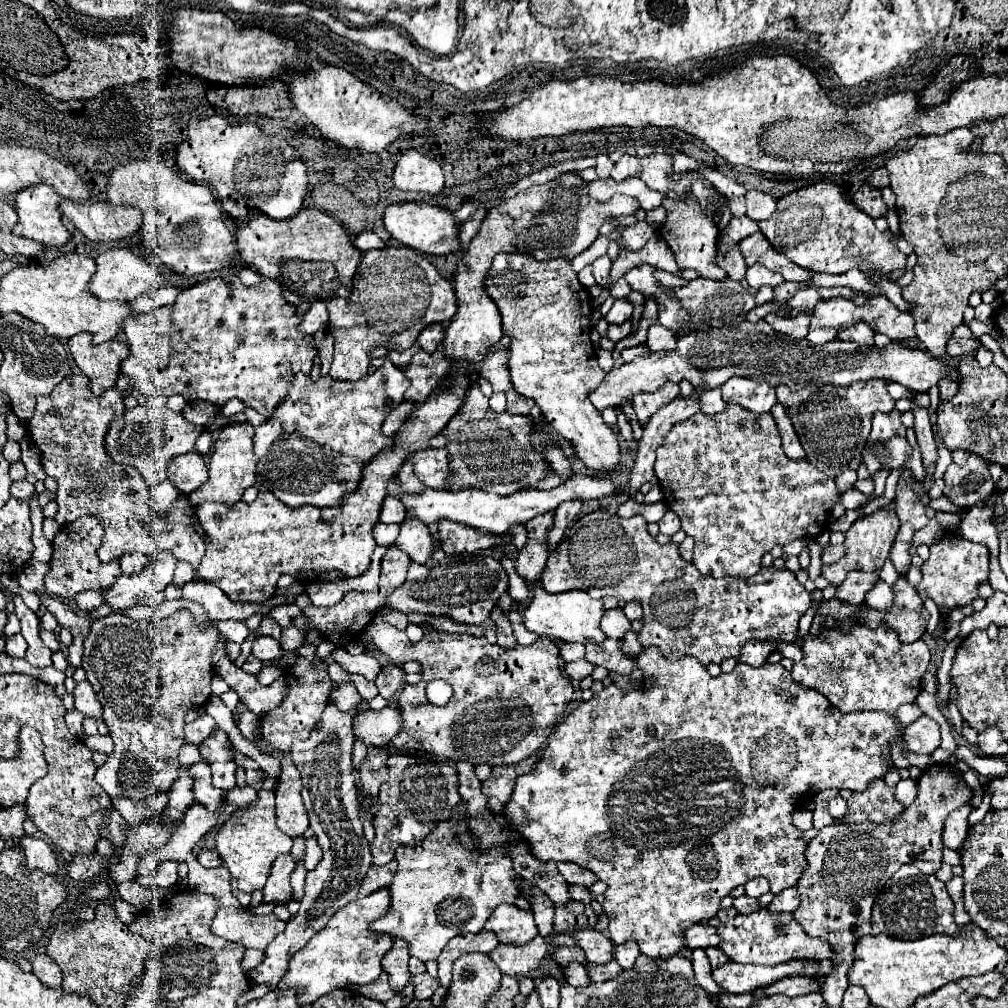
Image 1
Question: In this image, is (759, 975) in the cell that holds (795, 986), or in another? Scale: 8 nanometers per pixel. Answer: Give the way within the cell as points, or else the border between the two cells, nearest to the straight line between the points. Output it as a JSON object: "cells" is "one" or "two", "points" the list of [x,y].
{"cells":"two","points":[[753,994],[756,990],[767,989],[768,986],[782,978],[807,976],[821,980]]}

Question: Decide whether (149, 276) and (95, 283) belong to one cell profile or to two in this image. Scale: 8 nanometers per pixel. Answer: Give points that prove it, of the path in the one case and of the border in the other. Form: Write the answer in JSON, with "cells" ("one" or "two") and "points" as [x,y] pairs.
{"cells":"one","points":[[102,278]]}

